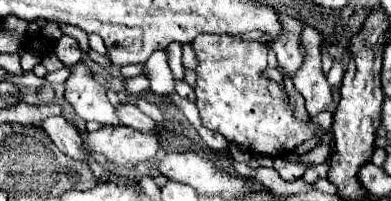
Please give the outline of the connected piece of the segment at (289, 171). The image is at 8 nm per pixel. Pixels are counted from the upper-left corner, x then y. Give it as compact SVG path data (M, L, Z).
M285 162L285 168L281 168L281 177L285 181L294 181L303 176L307 166L301 166Z

